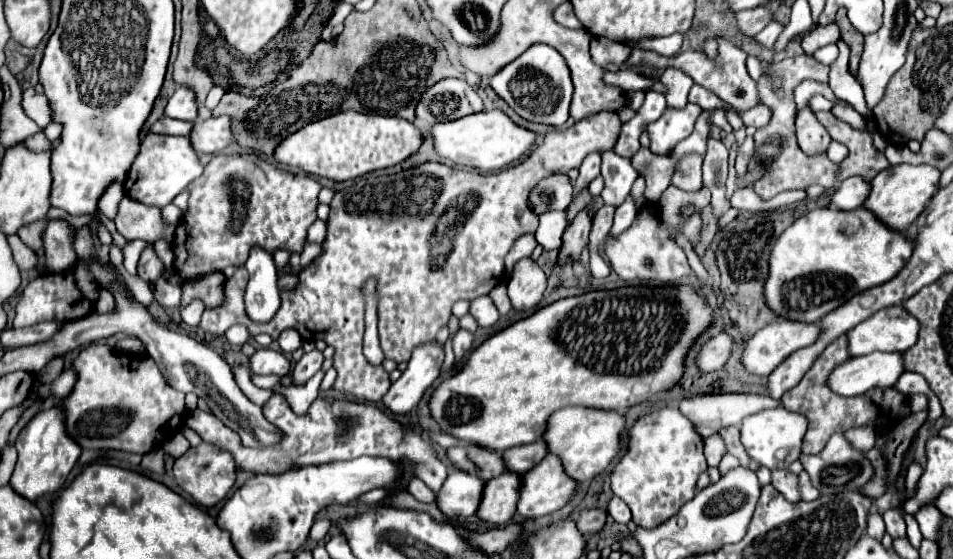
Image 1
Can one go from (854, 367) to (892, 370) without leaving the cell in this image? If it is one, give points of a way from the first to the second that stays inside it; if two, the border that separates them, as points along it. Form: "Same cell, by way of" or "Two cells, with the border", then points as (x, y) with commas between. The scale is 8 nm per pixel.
Same cell, by way of (873, 370)

